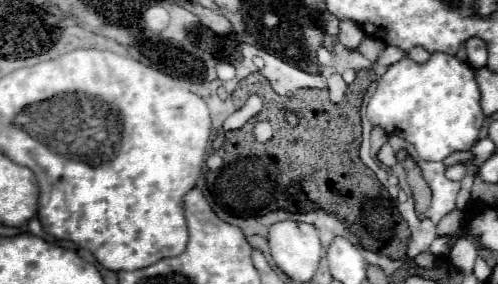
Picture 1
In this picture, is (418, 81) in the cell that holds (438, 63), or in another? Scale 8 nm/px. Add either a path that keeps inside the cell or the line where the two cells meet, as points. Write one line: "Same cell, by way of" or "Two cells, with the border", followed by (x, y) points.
Same cell, by way of (428, 73)

